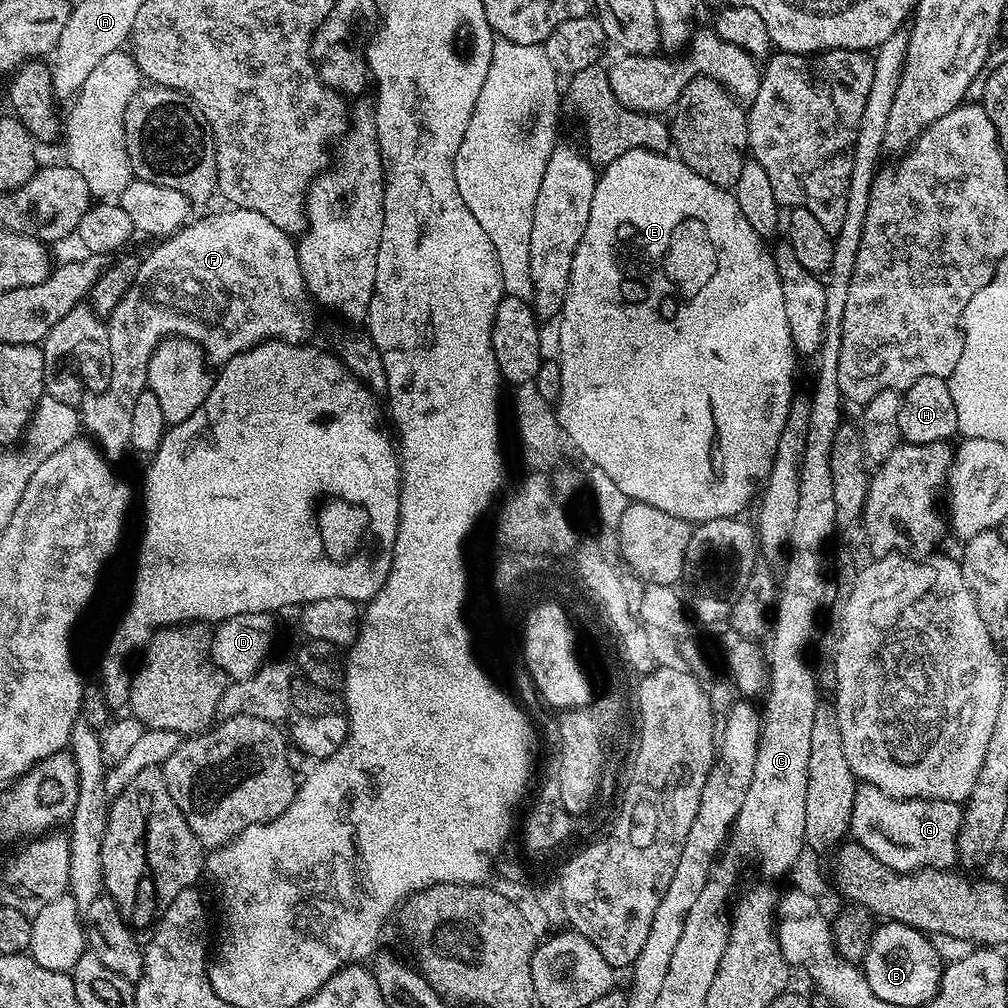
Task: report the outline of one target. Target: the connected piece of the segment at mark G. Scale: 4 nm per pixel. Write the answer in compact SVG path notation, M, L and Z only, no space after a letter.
M864 784L862 791L857 795L856 803L852 809L851 831L856 831L855 843L861 844L878 862L886 862L899 872L919 872L925 868L943 868L945 870L957 863L958 853L956 839L960 833L962 808L955 800L896 800L893 796L887 796L882 790L874 786Z

